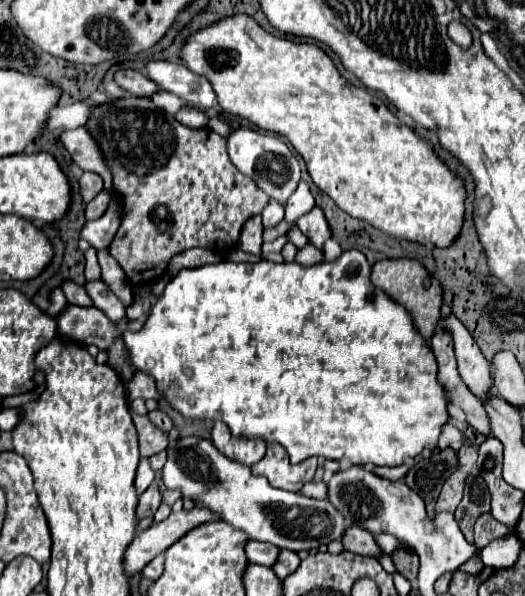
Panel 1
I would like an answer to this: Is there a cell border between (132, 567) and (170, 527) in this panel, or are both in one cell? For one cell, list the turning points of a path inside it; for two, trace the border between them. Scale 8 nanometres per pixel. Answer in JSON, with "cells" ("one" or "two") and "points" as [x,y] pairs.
{"cells":"one","points":[[136,550]]}

